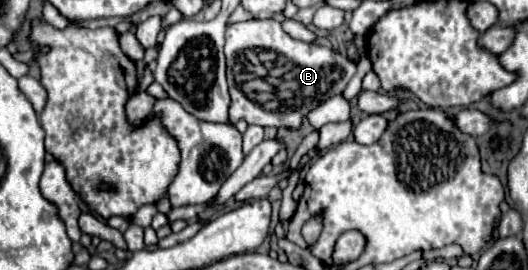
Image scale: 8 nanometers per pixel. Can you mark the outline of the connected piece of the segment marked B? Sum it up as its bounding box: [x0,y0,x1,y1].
[226,21,356,129]

